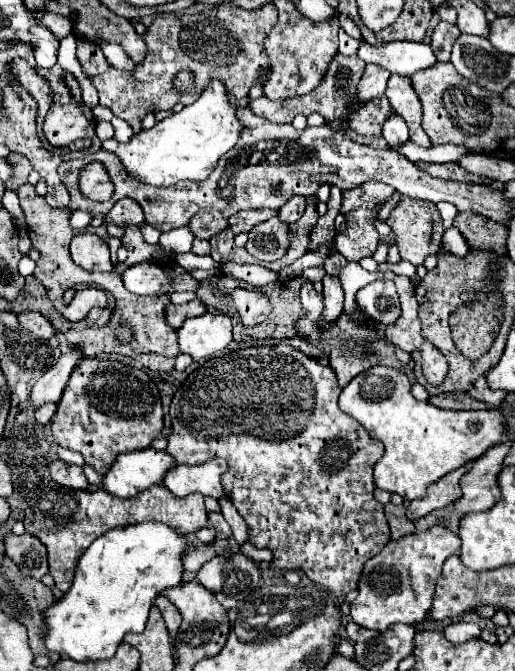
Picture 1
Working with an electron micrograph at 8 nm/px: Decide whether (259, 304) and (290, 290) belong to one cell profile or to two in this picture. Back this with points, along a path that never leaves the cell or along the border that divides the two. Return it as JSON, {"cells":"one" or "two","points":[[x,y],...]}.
{"cells":"two","points":[[252,327],[267,319],[272,311],[269,298],[254,289]]}

